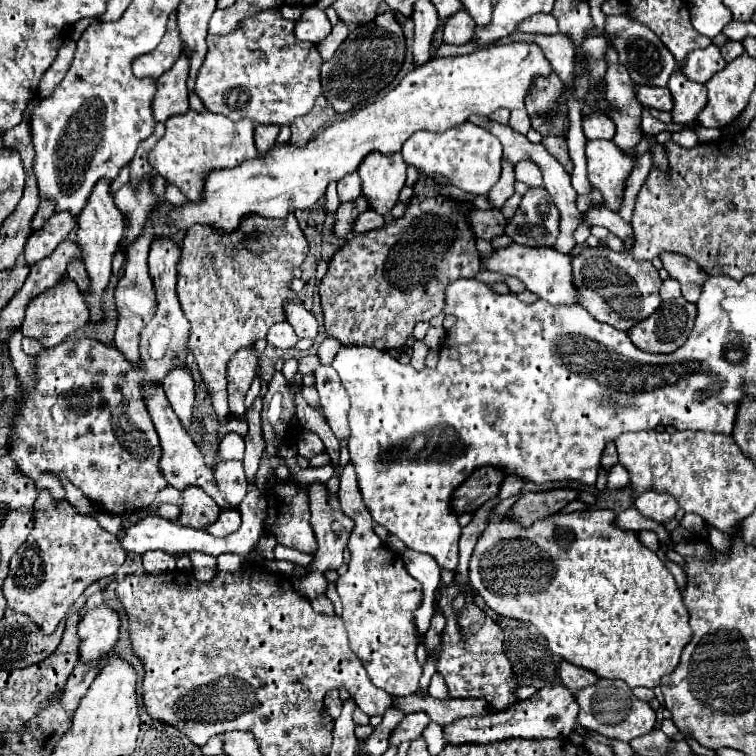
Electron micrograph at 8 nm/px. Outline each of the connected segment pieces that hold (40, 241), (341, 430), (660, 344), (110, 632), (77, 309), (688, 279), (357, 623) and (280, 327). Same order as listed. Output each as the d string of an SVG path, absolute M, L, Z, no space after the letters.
M69 211L55 213L41 229L33 231L27 245L25 245L25 259L29 265L49 257L49 253L55 251L55 247L69 237L69 233L77 227L77 217L73 217Z
M325 365L317 369L315 373L315 389L319 391L319 401L323 415L333 429L333 433L341 437L349 437L349 427L347 427L347 413L349 413L349 397L345 393L345 387L341 383L341 377L331 365Z
M685 297L665 301L651 317L629 329L631 341L649 353L673 353L689 337L697 317L697 305Z
M107 603L85 609L83 619L79 621L79 639L81 639L81 659L93 663L113 649L119 639L121 619Z
M65 275L55 287L45 289L43 293L39 293L37 297L33 297L29 301L29 305L25 307L25 319L21 323L21 331L23 331L23 335L39 339L43 343L43 347L51 349L57 343L61 343L69 333L77 331L87 319L89 319L89 307L77 287L77 283L69 275Z
M661 253L659 257L663 261L665 271L673 279L677 279L679 283L697 283L697 285L705 283L707 273L695 261L689 261L685 255L679 255L679 253Z
M357 517L355 529L349 537L349 571L339 577L337 581L337 593L343 603L343 623L349 633L351 651L361 659L363 667L367 669L367 675L373 683L377 683L381 689L391 693L393 697L405 697L413 695L419 687L421 679L421 665L417 661L417 645L419 645L419 631L415 627L415 611L421 607L423 591L421 583L411 577L403 565L403 559L393 553L373 531L373 519L371 517Z
M287 321L273 325L267 333L267 342L279 349L290 349L295 346L298 337Z

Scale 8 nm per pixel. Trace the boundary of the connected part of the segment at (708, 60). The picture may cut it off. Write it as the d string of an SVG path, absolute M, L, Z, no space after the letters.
M711 43L707 49L691 51L679 69L691 81L707 83L709 77L713 77L717 71L721 71L721 67L725 67L725 61L719 53L719 47Z

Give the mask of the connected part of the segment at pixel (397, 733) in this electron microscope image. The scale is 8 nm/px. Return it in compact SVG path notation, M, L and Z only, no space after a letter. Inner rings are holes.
M425 711L421 713L407 713L407 717L403 719L403 723L391 733L391 745L401 745L405 741L413 741L417 737L421 737L421 731L429 725L429 717Z

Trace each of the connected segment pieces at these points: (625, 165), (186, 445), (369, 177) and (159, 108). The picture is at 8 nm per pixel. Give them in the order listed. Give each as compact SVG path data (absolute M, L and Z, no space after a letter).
M591 139L585 145L587 177L593 189L601 191L603 205L619 213L627 179L633 173L637 159L619 149L611 139Z
M161 387L157 389L151 389L145 391L147 393L147 409L151 413L151 419L153 419L153 425L157 429L157 435L161 439L161 449L163 449L163 459L161 459L161 471L165 473L165 479L169 481L169 485L177 487L177 489L187 489L191 485L195 487L201 487L209 497L215 499L215 503L221 507L221 509L227 509L229 505L225 505L225 497L221 497L219 489L213 487L213 471L205 465L203 461L203 455L199 451L199 447L193 443L193 439L189 437L189 433L183 429L179 417L171 411L171 405L163 393Z
M373 151L361 161L357 173L363 183L363 195L369 199L369 207L387 215L405 185L405 161L401 153L383 155Z
M179 57L177 65L173 65L169 73L163 73L155 81L157 85L157 93L153 99L155 123L165 123L171 115L181 115L189 111L189 93L185 85L187 71L189 65L185 65L185 57Z

